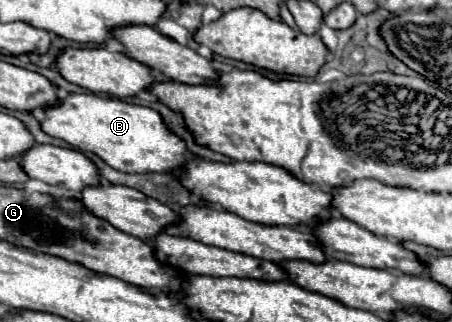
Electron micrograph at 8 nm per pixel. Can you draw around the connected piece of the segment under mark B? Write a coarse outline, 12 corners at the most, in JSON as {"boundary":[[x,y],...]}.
{"boundary":[[69,94],[39,124],[121,172],[173,172],[185,144],[147,106]]}

